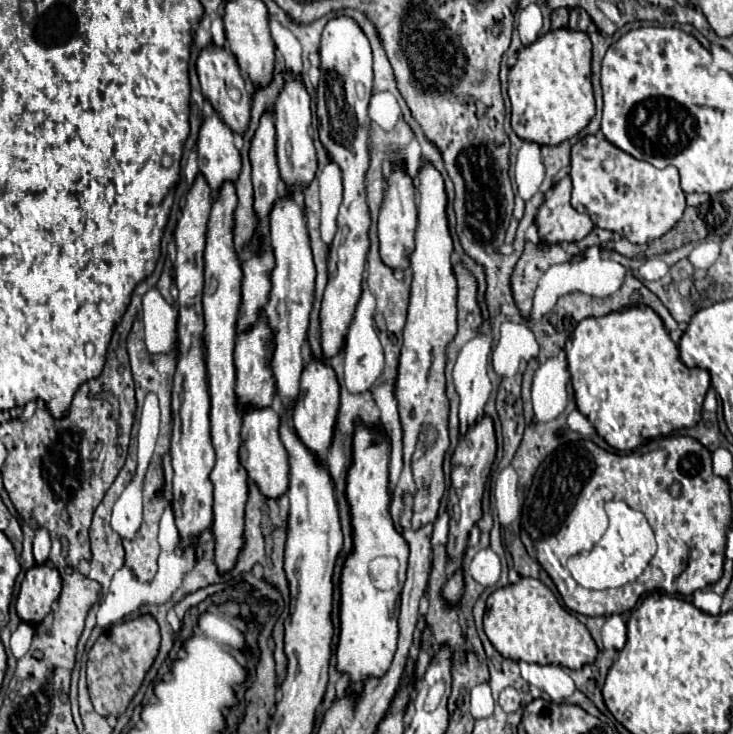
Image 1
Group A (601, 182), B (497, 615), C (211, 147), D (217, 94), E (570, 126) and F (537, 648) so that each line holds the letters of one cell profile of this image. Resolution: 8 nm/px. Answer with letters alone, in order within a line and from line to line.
A
B F
C
D
E

